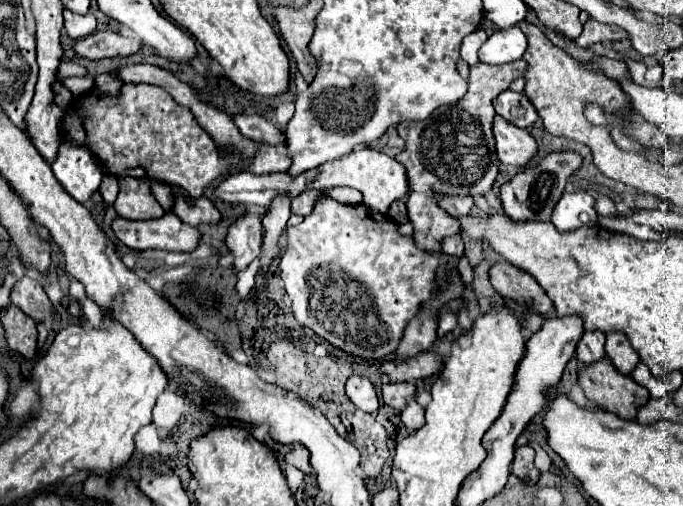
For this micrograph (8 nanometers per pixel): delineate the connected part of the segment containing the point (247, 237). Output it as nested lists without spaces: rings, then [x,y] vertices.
[[[245,213],[229,227],[225,243],[233,255],[235,271],[245,269],[259,255],[261,239],[263,239],[263,225],[261,215],[257,213]]]

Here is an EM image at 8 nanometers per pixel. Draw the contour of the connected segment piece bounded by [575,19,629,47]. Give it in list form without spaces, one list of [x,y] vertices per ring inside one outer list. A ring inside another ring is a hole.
[[[589,19],[583,25],[583,33],[575,39],[575,43],[579,47],[587,47],[587,45],[593,45],[593,43],[599,43],[599,41],[621,41],[621,39],[627,39],[627,37],[629,37],[627,31],[623,31],[621,27],[599,23],[597,19]]]

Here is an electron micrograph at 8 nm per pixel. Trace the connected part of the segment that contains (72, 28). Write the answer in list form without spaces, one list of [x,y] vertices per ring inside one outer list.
[[[63,11],[63,17],[65,17],[65,29],[67,29],[69,37],[73,37],[73,39],[87,37],[95,31],[97,19],[91,13],[77,15],[77,13],[71,13],[71,11]]]

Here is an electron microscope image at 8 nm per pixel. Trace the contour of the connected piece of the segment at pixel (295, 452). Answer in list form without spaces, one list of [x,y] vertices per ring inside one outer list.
[[[297,445],[293,447],[287,455],[285,455],[285,461],[293,467],[297,467],[299,471],[303,471],[305,475],[311,473],[311,465],[309,465],[309,451],[303,447],[303,445]]]

